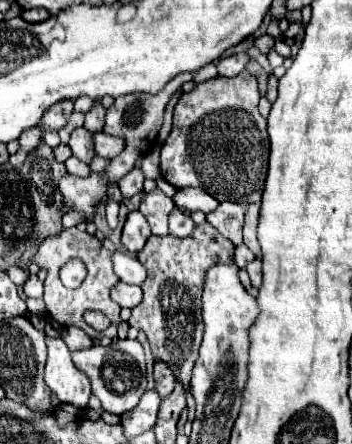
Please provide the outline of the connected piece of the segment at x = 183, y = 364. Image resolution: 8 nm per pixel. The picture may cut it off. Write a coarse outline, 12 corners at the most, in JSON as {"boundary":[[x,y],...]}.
{"boundary":[[206,221],[150,235],[130,325],[190,383],[202,343],[206,271],[234,245]]}

